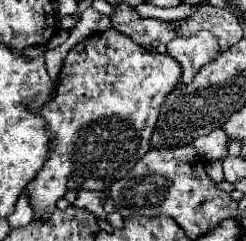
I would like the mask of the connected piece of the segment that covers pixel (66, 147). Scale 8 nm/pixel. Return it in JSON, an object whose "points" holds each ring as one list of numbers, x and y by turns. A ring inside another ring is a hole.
{"points":[[114,28,78,42,62,64,56,96,40,110,50,134,50,154,34,180,26,186,30,204,34,206,34,216,50,216,56,208,56,200,72,186,88,184,90,190,104,190,126,176,126,172,130,172,130,168,150,150,150,136,160,116,160,108,166,96,176,88,180,72,182,68,174,58,146,50]]}

